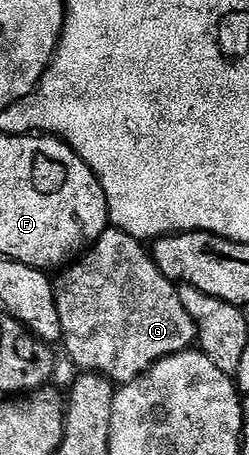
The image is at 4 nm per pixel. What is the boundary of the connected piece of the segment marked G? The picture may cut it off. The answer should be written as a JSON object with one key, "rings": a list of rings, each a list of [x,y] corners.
{"rings":[[[110,228],[99,236],[88,253],[62,269],[55,278],[61,337],[70,360],[78,366],[78,371],[102,374],[114,384],[134,382],[159,360],[190,349],[197,342],[197,326],[187,308],[183,308],[178,287],[159,272],[153,263],[152,253],[141,246],[144,246],[142,239]]]}

